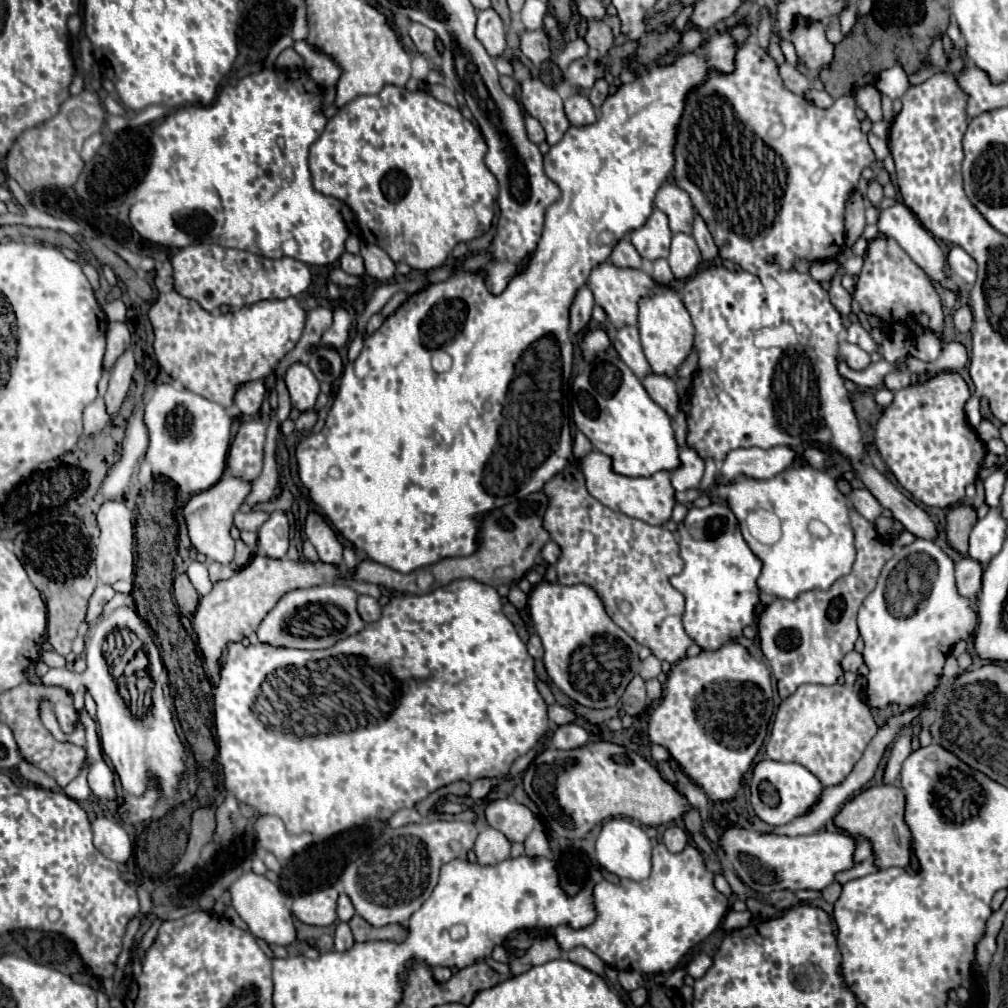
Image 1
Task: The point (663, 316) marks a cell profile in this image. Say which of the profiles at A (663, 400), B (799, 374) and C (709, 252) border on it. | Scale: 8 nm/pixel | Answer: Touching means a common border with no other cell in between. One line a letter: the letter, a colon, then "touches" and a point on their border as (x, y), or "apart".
A: touches (663, 374)
B: touches (690, 317)
C: apart

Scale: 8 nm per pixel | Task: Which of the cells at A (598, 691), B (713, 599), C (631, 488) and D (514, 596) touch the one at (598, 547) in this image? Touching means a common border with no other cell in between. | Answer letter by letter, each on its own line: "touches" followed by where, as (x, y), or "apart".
A: touches (603, 608)
B: touches (679, 590)
C: touches (609, 506)
D: apart

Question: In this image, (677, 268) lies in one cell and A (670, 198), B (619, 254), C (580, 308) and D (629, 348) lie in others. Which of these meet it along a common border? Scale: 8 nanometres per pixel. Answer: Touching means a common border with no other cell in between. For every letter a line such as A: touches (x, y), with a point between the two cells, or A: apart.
A: touches (682, 232)
B: apart
C: apart
D: apart

